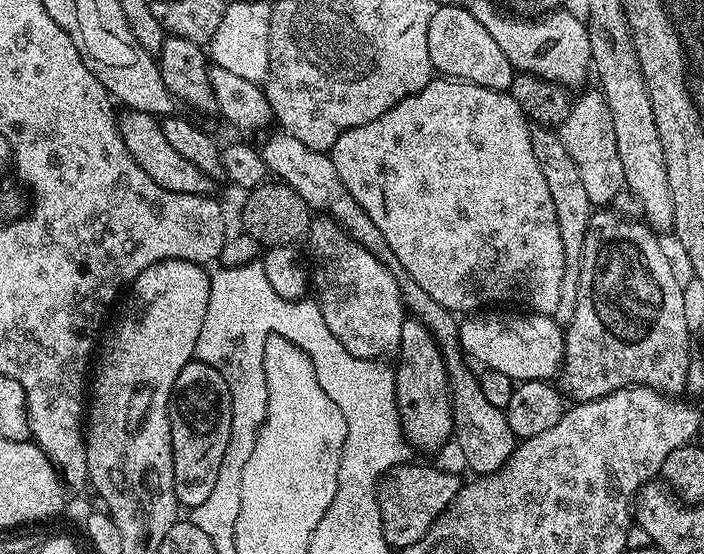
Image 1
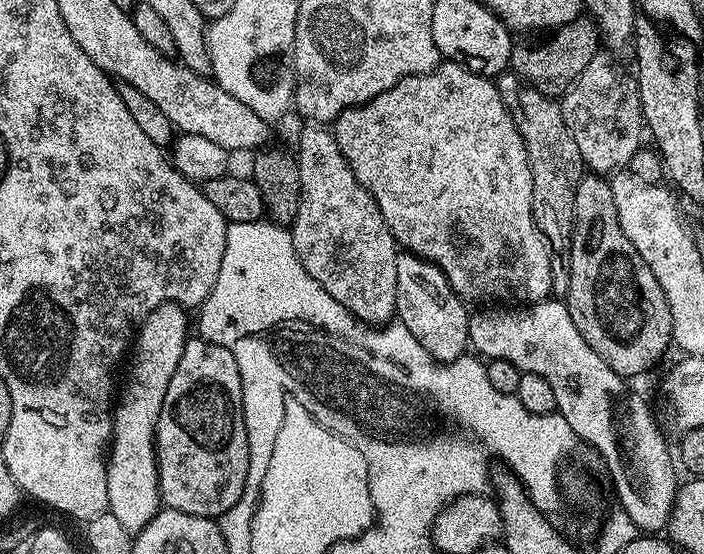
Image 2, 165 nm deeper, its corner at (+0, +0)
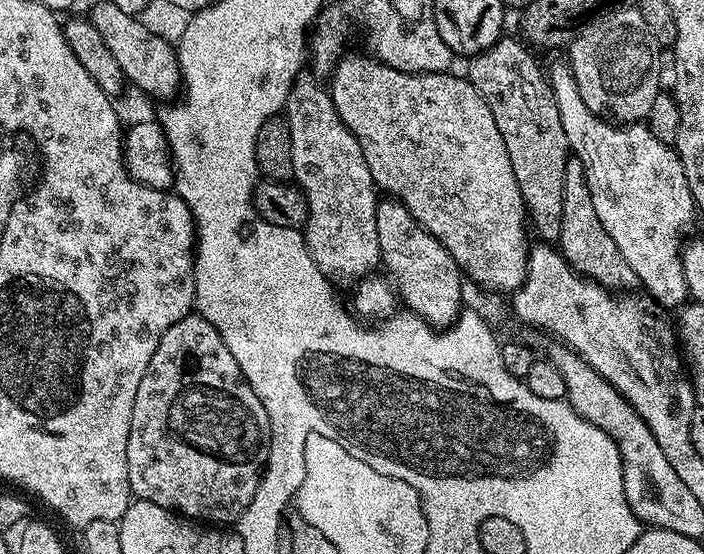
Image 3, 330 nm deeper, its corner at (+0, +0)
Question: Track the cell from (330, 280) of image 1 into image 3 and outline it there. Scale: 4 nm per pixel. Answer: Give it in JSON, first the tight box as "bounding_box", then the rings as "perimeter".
{"bounding_box":[286,74,382,282],"perimeter":[[[312,74],[297,76],[286,105],[286,119],[290,126],[290,154],[294,154],[292,175],[295,183],[304,191],[308,203],[308,221],[304,223],[302,229],[304,245],[308,248],[310,258],[314,258],[318,270],[322,270],[322,274],[329,280],[359,282],[373,275],[382,264],[376,217],[378,189],[372,182],[366,158],[362,158],[362,146],[358,146],[358,138],[354,138],[354,134],[346,130],[342,118],[338,118],[331,91],[319,83],[323,84]]]}

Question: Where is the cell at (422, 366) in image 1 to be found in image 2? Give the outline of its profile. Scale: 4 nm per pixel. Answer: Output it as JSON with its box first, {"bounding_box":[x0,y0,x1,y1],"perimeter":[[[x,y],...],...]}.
{"bounding_box":[395,251,470,364],"perimeter":[[[401,251],[396,258],[398,266],[398,286],[396,287],[395,319],[418,338],[422,350],[441,364],[448,364],[465,355],[469,347],[468,317],[470,308],[456,295],[448,284],[446,274],[429,260],[416,256],[412,252]]]}

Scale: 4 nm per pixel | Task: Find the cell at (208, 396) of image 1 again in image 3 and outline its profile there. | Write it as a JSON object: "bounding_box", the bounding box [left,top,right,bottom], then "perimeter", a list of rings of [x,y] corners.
{"bounding_box":[126,314,272,526],"perimeter":[[[198,314],[183,316],[158,342],[158,350],[154,350],[154,358],[150,358],[150,366],[146,366],[146,374],[142,374],[142,382],[138,385],[138,394],[134,394],[134,414],[130,414],[130,438],[126,438],[126,474],[130,482],[130,490],[137,500],[154,502],[154,506],[162,506],[189,520],[207,522],[212,526],[232,526],[240,519],[240,515],[250,506],[254,494],[260,485],[262,466],[267,465],[268,451],[272,441],[270,418],[266,414],[266,406],[258,402],[258,394],[250,390],[238,362],[234,362],[234,354],[226,350],[226,342]]]}

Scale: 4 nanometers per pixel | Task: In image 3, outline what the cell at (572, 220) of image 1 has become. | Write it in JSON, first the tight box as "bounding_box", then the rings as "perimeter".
{"bounding_box":[466,38,570,241],"perimeter":[[[501,38],[486,50],[482,50],[467,61],[466,79],[482,94],[494,122],[498,125],[498,134],[506,142],[506,154],[510,154],[510,166],[514,166],[514,178],[518,190],[524,199],[524,210],[531,227],[541,241],[559,241],[562,230],[562,182],[566,178],[566,162],[570,155],[566,130],[562,130],[562,114],[558,114],[558,102],[554,102],[551,83],[546,79],[546,72],[540,69],[538,61],[532,57],[523,39],[507,40]]]}

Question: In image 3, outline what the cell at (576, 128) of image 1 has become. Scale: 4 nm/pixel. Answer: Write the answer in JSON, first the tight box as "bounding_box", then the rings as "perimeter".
{"bounding_box":[566,6,662,122],"perimeter":[[[636,6],[612,11],[587,21],[573,35],[566,49],[566,63],[572,70],[582,102],[590,106],[595,116],[602,116],[609,122],[644,122],[654,98],[662,90],[662,48]]]}

